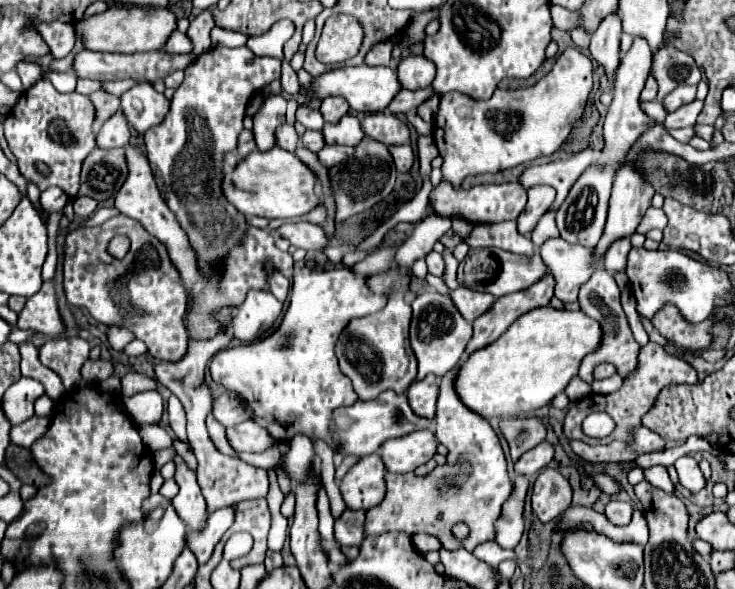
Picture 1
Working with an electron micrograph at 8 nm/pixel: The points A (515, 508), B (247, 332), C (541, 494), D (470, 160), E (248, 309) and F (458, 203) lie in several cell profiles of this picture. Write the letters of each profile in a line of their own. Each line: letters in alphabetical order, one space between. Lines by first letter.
A
B E
C
D
F

